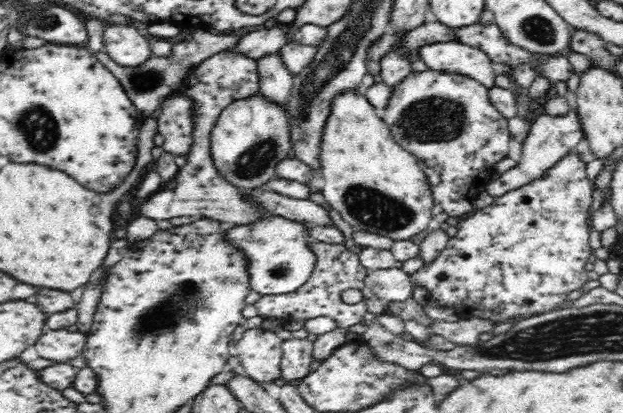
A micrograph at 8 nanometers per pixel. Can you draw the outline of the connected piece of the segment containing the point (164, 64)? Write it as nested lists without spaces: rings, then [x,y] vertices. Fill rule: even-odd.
[[[184,27],[180,29],[180,34],[189,36],[190,39],[173,43],[171,55],[167,55],[167,57],[152,55],[145,60],[145,63],[141,63],[137,67],[123,67],[115,63],[104,51],[97,54],[97,59],[121,81],[121,85],[125,87],[125,93],[129,95],[129,99],[137,111],[144,117],[151,116],[165,97],[184,89],[186,78],[194,66],[209,59],[212,55],[225,52],[226,48],[233,48],[239,41],[239,37],[235,37],[233,34],[214,35],[204,27]]]

